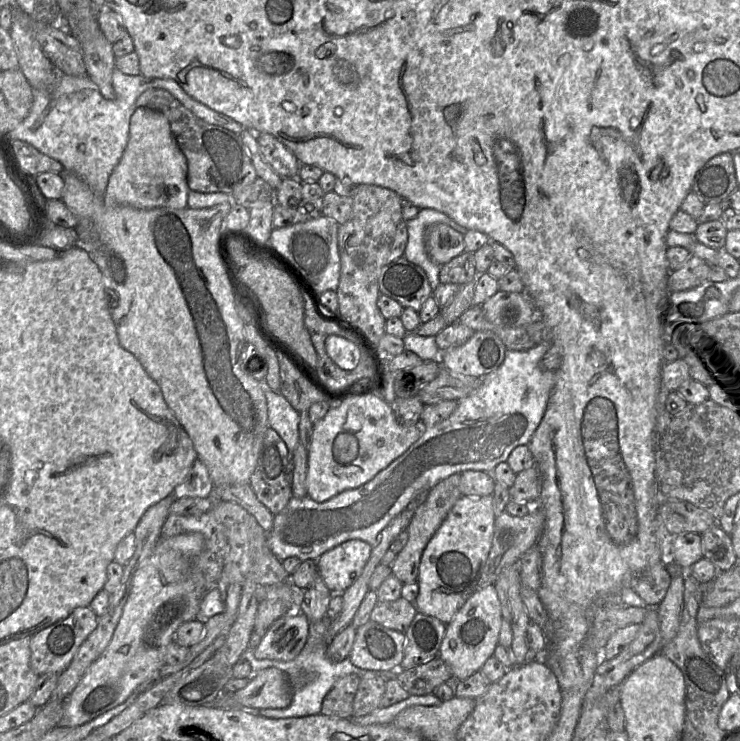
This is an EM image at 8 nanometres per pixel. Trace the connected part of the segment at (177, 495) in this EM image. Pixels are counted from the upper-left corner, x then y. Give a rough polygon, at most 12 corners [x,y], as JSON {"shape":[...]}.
{"shape":[[197,459],[185,480],[171,493],[174,500],[213,497],[206,465]]}

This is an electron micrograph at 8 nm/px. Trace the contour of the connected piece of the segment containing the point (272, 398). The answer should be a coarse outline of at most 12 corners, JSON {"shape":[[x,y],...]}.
{"shape":[[266,389],[268,421],[294,452],[300,413]]}

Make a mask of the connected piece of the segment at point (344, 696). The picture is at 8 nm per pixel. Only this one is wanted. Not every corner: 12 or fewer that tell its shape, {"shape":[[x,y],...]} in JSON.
{"shape":[[349,674],[336,681],[320,713],[351,718],[361,678]]}

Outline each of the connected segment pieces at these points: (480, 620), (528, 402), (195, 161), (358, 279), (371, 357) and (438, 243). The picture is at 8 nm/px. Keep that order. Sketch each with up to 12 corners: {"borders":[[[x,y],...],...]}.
{"borders":[[[494,584],[446,626],[438,656],[456,681],[493,656],[503,617]],[[550,343],[504,361],[370,481],[292,497],[267,533],[281,561],[381,531],[440,481],[528,445]],[[146,90],[187,159],[191,191],[231,195],[258,178],[239,134]],[[356,187],[338,226],[338,311],[378,347],[381,269],[403,257],[403,199]],[[304,298],[318,373],[336,393],[381,383],[375,354]],[[444,224],[425,232],[430,259],[444,265],[465,252],[461,233]]]}

